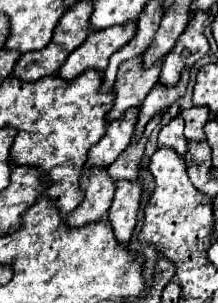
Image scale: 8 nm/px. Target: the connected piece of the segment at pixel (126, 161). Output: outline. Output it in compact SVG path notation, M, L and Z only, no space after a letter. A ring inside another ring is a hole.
M157 114L155 118L151 118L151 124L145 126L143 136L137 142L129 144L129 148L123 150L119 154L119 158L107 168L107 172L113 180L135 180L139 176L139 168L141 168L141 160L143 160L143 152L145 152L145 142L147 142L149 134L153 132L153 128L161 122L161 116L163 114Z

